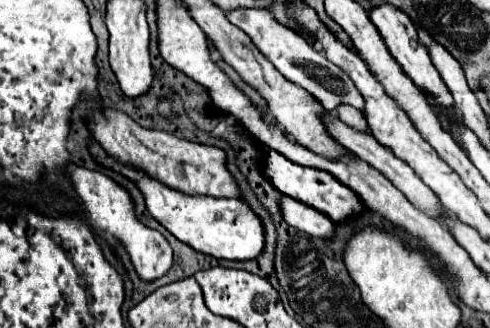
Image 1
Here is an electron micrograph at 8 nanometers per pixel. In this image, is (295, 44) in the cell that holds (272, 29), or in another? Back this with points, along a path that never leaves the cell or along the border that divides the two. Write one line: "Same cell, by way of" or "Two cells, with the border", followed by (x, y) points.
Same cell, by way of (284, 35)

